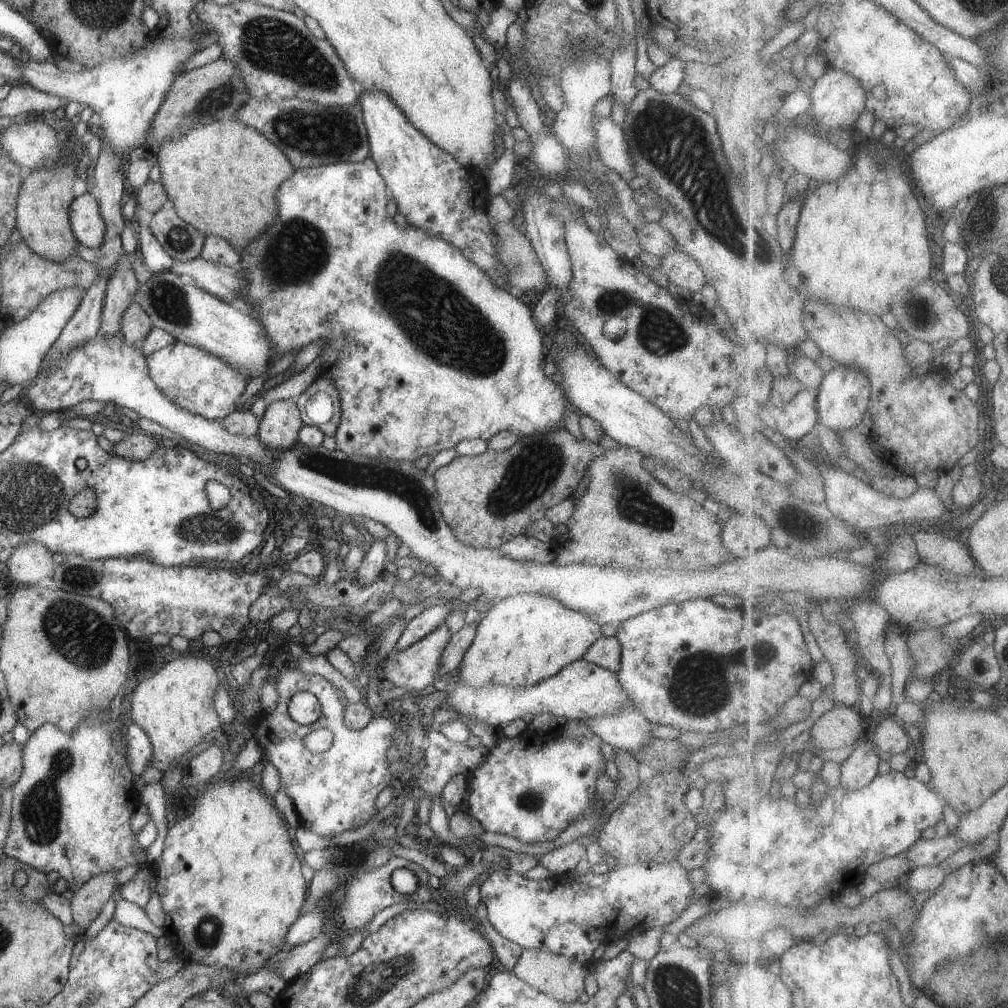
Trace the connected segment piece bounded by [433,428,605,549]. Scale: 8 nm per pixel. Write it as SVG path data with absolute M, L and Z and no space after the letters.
M562 428L549 433L520 437L512 448L503 452L488 448L479 456L456 456L448 466L438 468L433 475L436 482L436 498L444 522L465 545L479 549L500 548L510 539L526 535L528 527L543 518L548 508L572 497L589 465L604 452L605 449L601 445L586 438L579 442L568 429Z

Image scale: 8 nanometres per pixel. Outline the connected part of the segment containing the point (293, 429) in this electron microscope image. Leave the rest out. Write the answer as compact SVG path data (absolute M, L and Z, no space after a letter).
M294 399L273 402L260 420L258 438L270 450L291 450L303 423Z

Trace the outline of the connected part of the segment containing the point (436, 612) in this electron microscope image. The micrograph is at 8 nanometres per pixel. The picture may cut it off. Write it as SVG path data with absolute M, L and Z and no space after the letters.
M446 603L445 605L432 605L427 607L421 614L414 617L407 626L403 628L400 638L396 643L394 651L404 650L411 644L422 640L439 625L444 625L450 613L454 613L456 603Z

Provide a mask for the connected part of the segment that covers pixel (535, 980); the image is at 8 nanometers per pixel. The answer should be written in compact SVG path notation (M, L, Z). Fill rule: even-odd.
M523 949L516 966L511 971L514 976L541 993L547 994L557 1001L571 1003L578 1000L581 994L584 994L584 978L590 973L590 968L580 964L577 960L550 951Z

